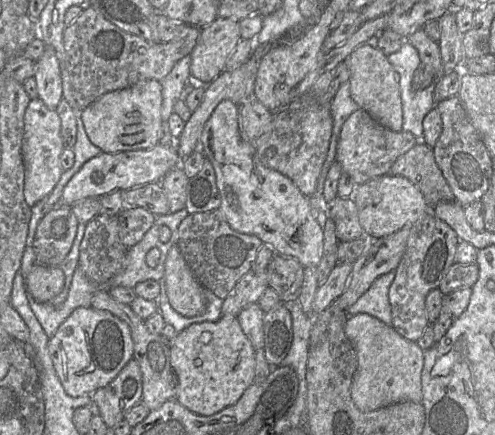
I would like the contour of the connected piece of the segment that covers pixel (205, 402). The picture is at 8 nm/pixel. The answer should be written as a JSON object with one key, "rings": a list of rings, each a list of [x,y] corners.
{"rings":[[[221,316],[215,322],[194,323],[179,332],[170,347],[170,364],[178,378],[174,399],[201,416],[210,416],[234,405],[255,379],[255,349],[234,316]]]}

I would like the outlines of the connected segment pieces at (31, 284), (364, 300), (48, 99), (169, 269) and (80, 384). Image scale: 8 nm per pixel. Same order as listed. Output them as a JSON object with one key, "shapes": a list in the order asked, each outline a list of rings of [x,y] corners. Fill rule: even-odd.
{"shapes":[[[[34,264],[26,277],[26,291],[40,303],[47,303],[57,296],[65,283],[64,272],[59,266]]],[[[395,271],[378,277],[370,288],[362,294],[347,310],[347,315],[366,313],[392,326],[389,288],[395,278]]],[[[46,47],[36,62],[34,78],[37,83],[38,98],[49,109],[55,109],[63,99],[63,87],[59,61],[52,48]]],[[[177,244],[168,252],[164,277],[169,303],[176,312],[194,317],[205,311],[204,287],[192,273]]],[[[78,307],[48,341],[48,353],[64,391],[71,397],[91,395],[109,384],[133,358],[128,325],[105,310]]]]}

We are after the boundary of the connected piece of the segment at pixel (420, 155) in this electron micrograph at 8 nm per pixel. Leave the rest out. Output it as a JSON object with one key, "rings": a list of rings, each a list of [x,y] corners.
{"rings":[[[417,143],[398,157],[391,166],[389,174],[403,176],[410,180],[421,191],[425,202],[431,208],[440,202],[455,200],[449,184],[435,162],[433,148],[430,148],[426,143]]]}

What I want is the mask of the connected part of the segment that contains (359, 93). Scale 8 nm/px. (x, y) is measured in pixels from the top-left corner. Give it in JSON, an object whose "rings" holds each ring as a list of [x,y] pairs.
{"rings":[[[364,44],[355,49],[343,62],[350,70],[350,94],[360,109],[367,111],[386,128],[402,131],[403,113],[398,75],[388,58],[377,47]]]}

